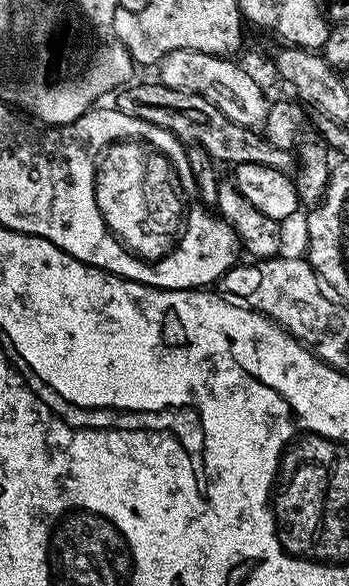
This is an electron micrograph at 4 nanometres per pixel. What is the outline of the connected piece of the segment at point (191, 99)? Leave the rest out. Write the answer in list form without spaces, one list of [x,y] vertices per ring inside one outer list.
[[[158,83],[152,85],[128,84],[120,88],[110,98],[110,108],[116,114],[127,117],[136,117],[139,121],[148,121],[151,125],[167,124],[167,129],[179,141],[184,141],[184,146],[199,146],[215,163],[224,161],[228,167],[241,163],[261,163],[265,167],[273,167],[277,171],[290,174],[296,168],[297,157],[292,150],[273,147],[262,132],[256,131],[250,125],[233,123],[209,99],[196,93],[177,91],[173,87],[165,87]]]

